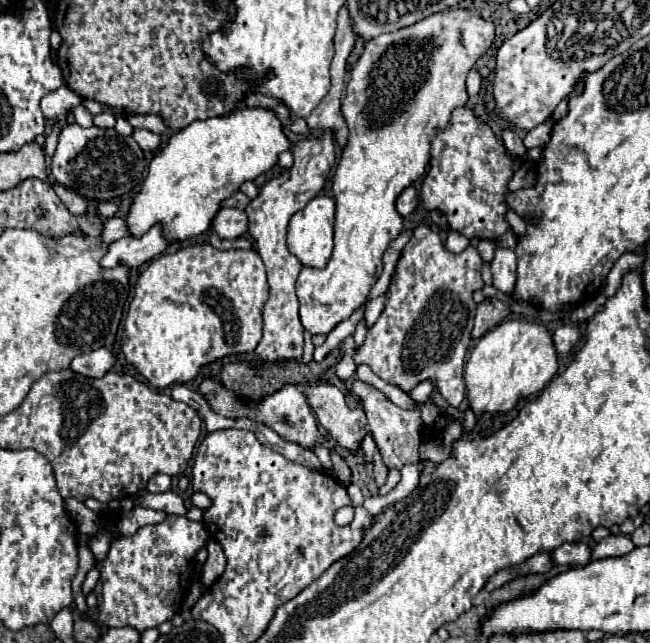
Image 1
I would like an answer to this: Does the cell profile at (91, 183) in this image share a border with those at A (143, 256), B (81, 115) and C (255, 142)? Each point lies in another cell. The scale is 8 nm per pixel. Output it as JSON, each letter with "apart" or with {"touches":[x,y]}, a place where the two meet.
{"A":"apart","B":{"touches":[81,125]},"C":{"touches":[144,175]}}

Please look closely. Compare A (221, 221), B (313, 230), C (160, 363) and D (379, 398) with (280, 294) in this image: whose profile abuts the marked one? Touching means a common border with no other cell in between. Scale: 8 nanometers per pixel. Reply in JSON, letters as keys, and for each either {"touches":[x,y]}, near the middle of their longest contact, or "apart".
{"A":{"touches":[248,220]},"B":{"touches":[287,230]},"C":{"touches":[266,298]},"D":"apart"}

